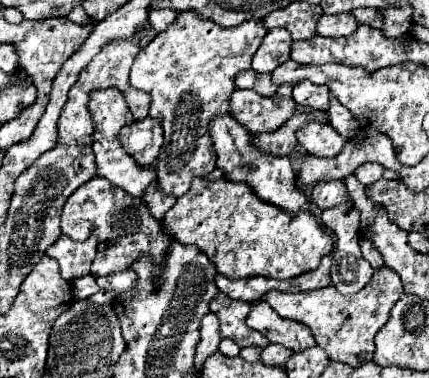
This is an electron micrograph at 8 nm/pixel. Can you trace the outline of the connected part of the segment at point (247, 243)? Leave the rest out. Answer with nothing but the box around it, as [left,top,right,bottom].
[163,179,333,279]

